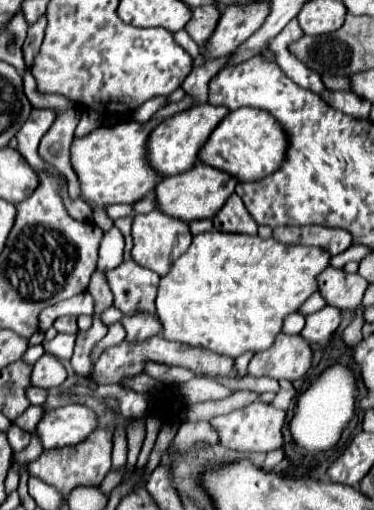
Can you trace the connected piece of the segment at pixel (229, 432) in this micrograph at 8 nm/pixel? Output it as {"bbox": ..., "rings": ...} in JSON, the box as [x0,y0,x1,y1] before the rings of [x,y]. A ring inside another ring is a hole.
{"bbox":[211,401,285,453],"rings":[[[255,401],[243,409],[235,409],[227,415],[211,419],[211,425],[219,435],[219,443],[227,449],[235,449],[241,453],[269,453],[279,449],[283,445],[283,423],[285,411],[275,409],[273,405],[267,405],[263,401]]]}

